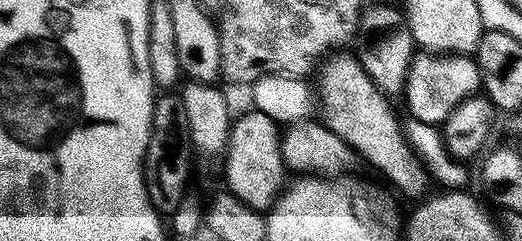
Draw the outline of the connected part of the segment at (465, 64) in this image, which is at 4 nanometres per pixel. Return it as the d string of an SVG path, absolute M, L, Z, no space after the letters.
M416 54L409 65L405 100L411 110L411 119L417 123L442 125L454 107L476 94L481 87L479 65L471 55L433 55Z

